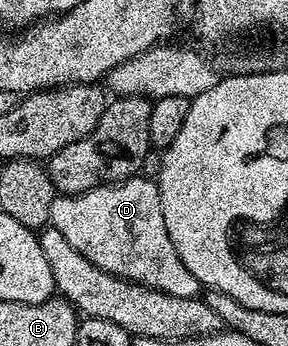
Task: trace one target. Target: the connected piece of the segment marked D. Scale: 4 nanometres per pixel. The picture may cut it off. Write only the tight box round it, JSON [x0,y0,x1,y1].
[50,175,200,296]

